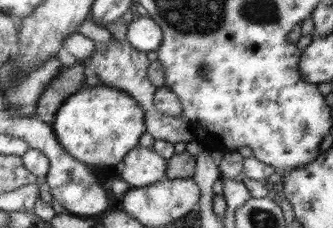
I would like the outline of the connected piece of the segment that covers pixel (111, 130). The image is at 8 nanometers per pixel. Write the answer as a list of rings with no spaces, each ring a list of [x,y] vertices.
[[[98,84],[95,87],[85,86],[80,92],[74,93],[64,101],[64,104],[56,112],[51,127],[58,142],[70,156],[87,165],[104,166],[113,170],[120,166],[123,158],[139,145],[140,136],[146,132],[144,124],[144,111],[136,104],[136,101],[124,91],[117,88]]]

